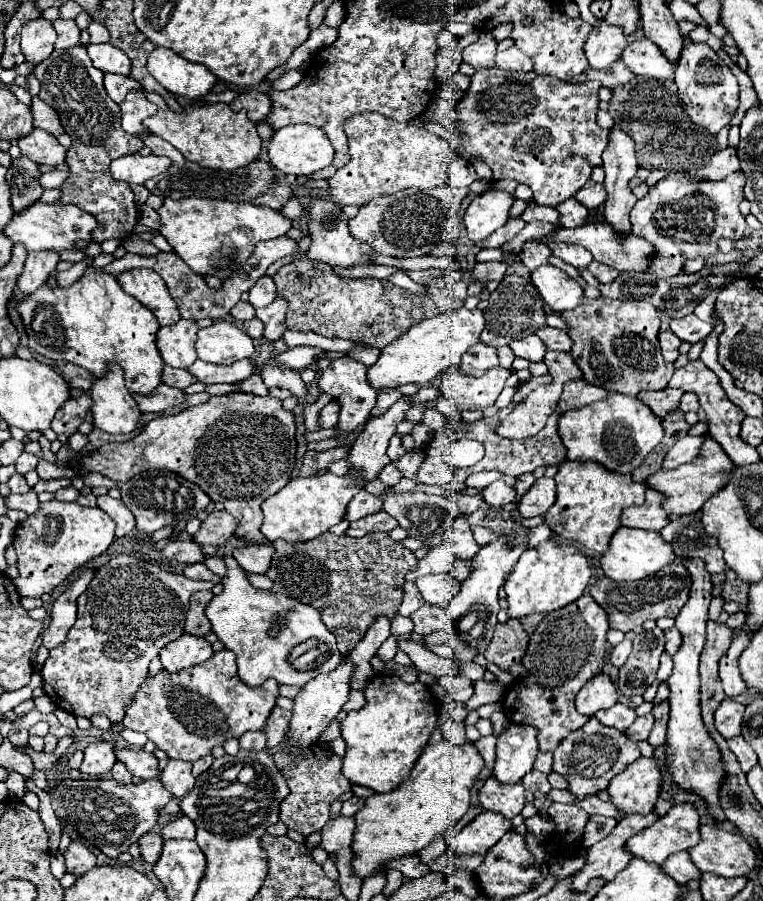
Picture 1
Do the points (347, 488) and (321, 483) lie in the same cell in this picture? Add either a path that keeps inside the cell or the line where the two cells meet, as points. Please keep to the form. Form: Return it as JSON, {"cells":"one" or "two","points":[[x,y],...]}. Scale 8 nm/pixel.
{"cells":"one","points":[[335,488]]}

